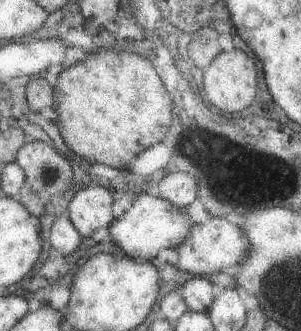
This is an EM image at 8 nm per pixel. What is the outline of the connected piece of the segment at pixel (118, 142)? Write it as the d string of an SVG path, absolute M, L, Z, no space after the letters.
M111 48L95 50L91 53L68 68L63 67L53 88L42 75L29 76L28 83L24 86L26 98L22 104L33 113L38 113L45 107L53 109L56 113L55 125L58 132L64 144L75 156L86 160L88 164L104 164L124 172L130 160L134 160L134 156L146 150L146 146L161 142L160 138L164 136L166 126L170 124L171 98L166 94L152 64L143 56L116 52Z

